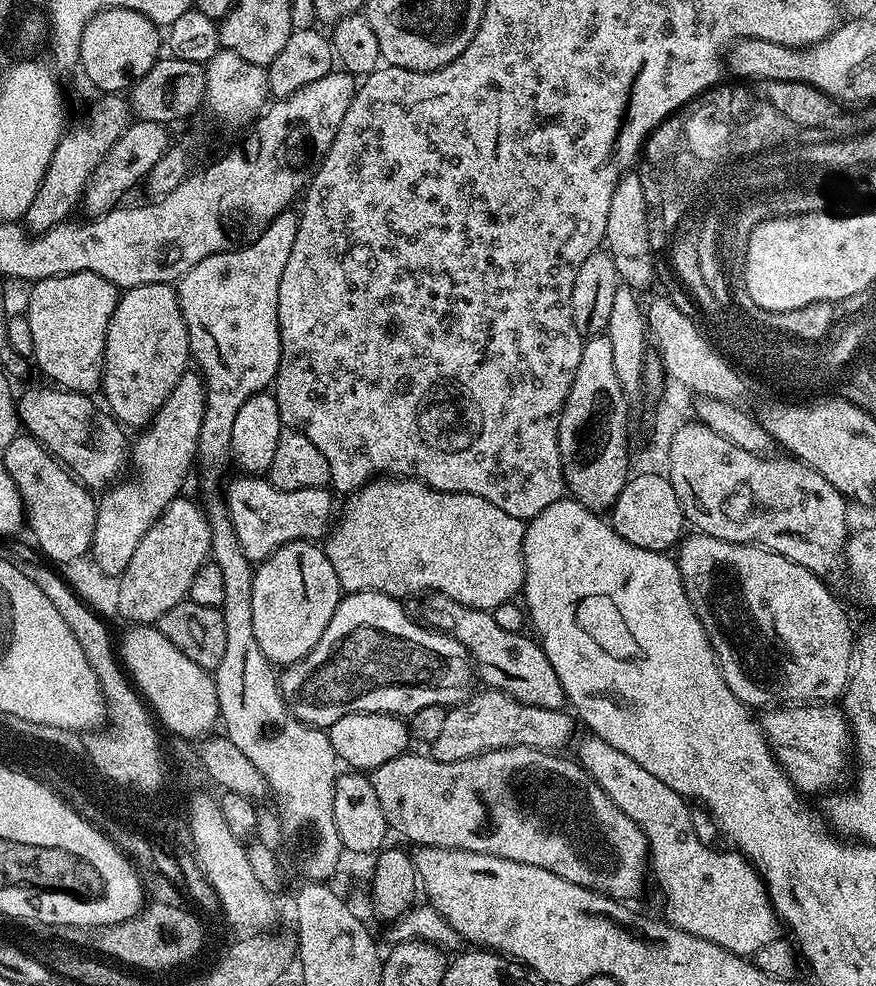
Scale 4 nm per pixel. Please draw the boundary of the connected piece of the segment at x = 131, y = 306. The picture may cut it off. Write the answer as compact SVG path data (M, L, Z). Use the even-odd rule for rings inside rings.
M147 284L127 289L117 299L104 347L102 393L112 407L111 415L129 429L143 429L189 368L188 331L176 288Z

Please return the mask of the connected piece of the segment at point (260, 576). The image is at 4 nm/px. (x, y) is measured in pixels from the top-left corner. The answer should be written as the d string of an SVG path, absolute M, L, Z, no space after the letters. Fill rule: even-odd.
M295 540L282 546L265 560L259 561L254 571L254 638L262 646L262 654L273 665L287 666L305 660L318 646L322 630L330 626L342 589L330 558L319 543Z

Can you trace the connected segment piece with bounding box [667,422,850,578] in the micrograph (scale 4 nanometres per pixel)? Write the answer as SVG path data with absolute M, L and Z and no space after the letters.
M699 422L681 423L677 430L676 437L670 445L670 468L667 478L674 486L674 494L678 494L678 502L684 511L685 521L689 525L692 524L697 533L713 536L719 540L726 542L734 542L735 544L754 544L762 548L768 548L771 552L782 554L786 558L790 558L790 562L798 562L798 566L806 566L815 576L828 578L831 572L836 572L845 567L846 564L846 545L850 535L850 527L848 528L848 507L849 501L840 493L834 485L826 482L826 478L822 474L818 474L813 468L809 468L806 464L801 464L795 458L786 458L783 460L780 454L770 456L759 456L752 454L746 450L742 450L739 446L734 446L734 442L726 442L726 438L722 438L722 434L714 434L714 430L710 430L704 424Z

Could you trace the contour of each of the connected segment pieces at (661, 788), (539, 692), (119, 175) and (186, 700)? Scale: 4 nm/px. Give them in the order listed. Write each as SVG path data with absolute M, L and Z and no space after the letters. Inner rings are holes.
M591 734L585 737L576 748L575 759L594 783L612 799L614 806L618 806L622 814L629 816L648 839L650 876L651 879L656 879L656 884L660 887L660 896L664 899L663 919L686 934L697 936L706 942L714 942L745 958L755 957L760 949L777 939L778 917L772 909L768 889L760 879L759 872L735 850L715 852L714 849L707 848L696 833L696 824L692 821L691 810L688 809L689 801L670 790L666 782L658 782L658 778L654 778L654 774L647 770L642 770L642 766L638 766L634 758L626 758L622 750L614 750L614 746L610 746L604 740Z
M430 592L423 597L420 604L420 612L423 623L427 627L444 633L445 636L452 636L468 651L472 658L473 665L478 669L478 676L485 680L487 687L492 690L499 690L508 696L512 696L518 702L529 704L530 706L542 706L546 710L561 710L565 707L566 697L562 690L562 682L558 682L558 674L554 674L554 666L546 658L543 648L531 635L524 632L511 632L502 630L498 622L494 622L491 611L482 608L467 608L462 602L454 602L441 592Z
M136 120L129 124L128 129L114 142L104 161L97 166L92 181L86 186L82 197L82 208L89 213L89 217L105 216L121 203L128 188L139 185L154 170L154 165L167 154L170 147L168 140L169 129L158 122Z
M132 626L129 629L124 641L121 644L119 641L118 652L127 675L147 707L158 720L160 715L159 723L164 723L174 735L193 741L207 737L220 720L215 679L205 669L190 662L190 658L186 658L186 654L182 654L182 650L178 650L178 646L174 646L174 642L170 642L159 627Z

